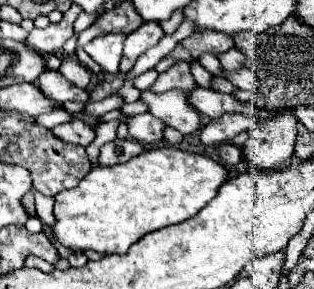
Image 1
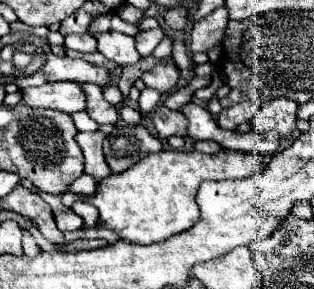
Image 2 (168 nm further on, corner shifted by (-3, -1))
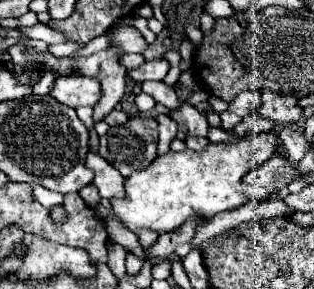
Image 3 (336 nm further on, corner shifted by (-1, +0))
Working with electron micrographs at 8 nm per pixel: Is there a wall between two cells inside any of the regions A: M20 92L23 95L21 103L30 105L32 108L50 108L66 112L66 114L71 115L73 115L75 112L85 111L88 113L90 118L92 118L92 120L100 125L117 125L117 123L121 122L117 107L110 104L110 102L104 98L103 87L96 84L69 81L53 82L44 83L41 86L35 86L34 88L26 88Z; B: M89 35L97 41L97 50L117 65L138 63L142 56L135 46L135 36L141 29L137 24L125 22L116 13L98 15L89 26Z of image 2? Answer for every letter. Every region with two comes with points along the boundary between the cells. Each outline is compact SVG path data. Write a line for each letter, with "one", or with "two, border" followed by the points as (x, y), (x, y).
A: two, border (82, 83), (81, 87), (86, 98), (85, 110)
B: two, border (93, 35), (102, 30), (118, 30), (134, 37)

